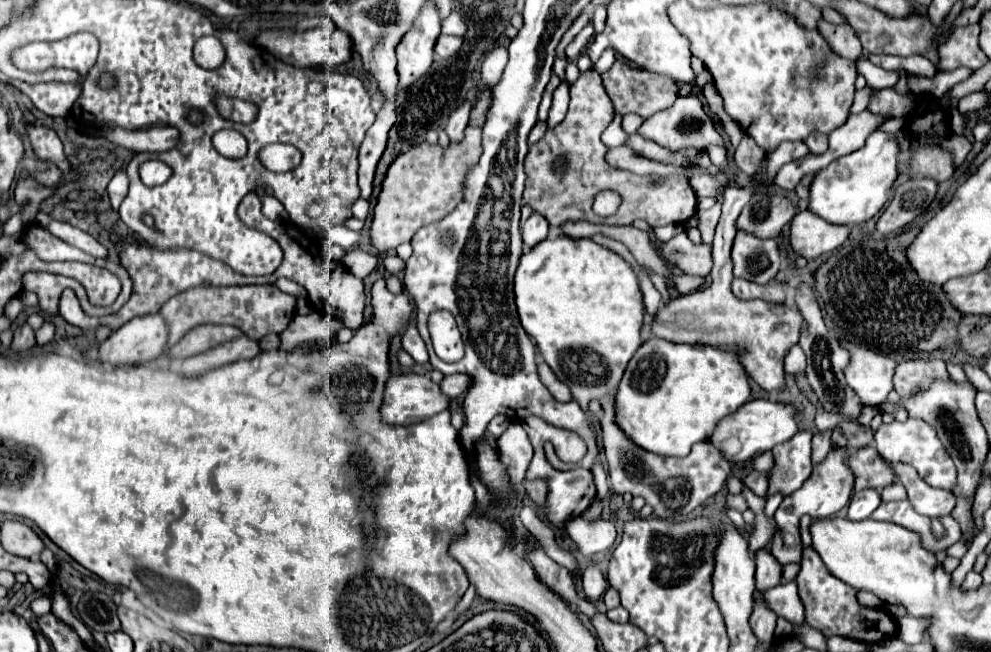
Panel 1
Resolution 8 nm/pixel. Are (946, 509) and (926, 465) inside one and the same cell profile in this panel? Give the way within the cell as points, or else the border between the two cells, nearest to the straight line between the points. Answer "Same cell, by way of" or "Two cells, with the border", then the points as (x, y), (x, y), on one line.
Two cells, with the border (890, 463), (912, 465), (931, 487), (953, 492)

